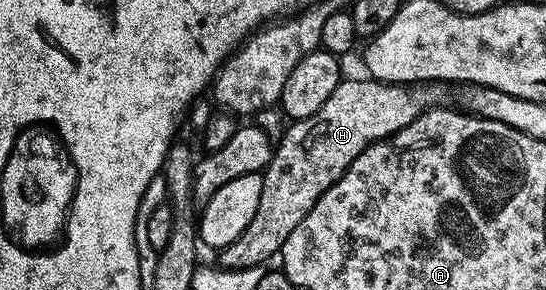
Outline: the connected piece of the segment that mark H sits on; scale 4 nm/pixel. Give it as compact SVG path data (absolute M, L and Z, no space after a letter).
M370 76L363 78L344 77L333 88L333 96L321 104L313 116L295 120L284 129L277 145L274 147L271 162L262 171L263 187L261 204L249 228L241 232L233 244L218 251L218 265L225 269L247 269L269 263L271 257L283 249L285 240L309 216L313 204L374 142L396 134L413 120L423 115L424 110L442 107L447 98L448 87L442 82L426 84L392 84L377 82Z

